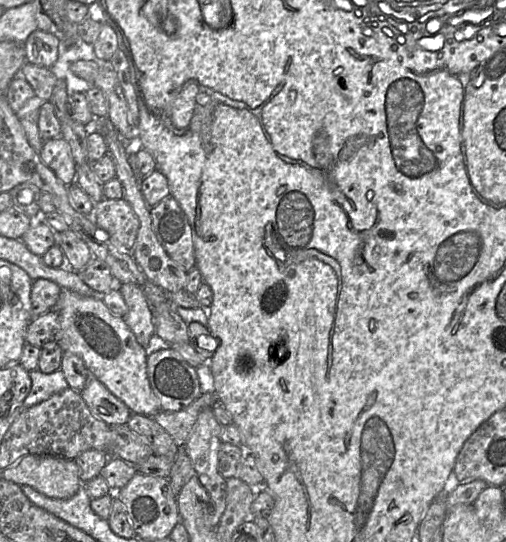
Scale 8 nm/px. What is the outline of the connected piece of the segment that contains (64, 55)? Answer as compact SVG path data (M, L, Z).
M61 37L58 46L58 59L51 70L57 74L58 79L64 78L67 83L74 83L75 85L78 79L71 73L70 66L79 60L97 60L93 45L85 43L80 38L67 45Z

